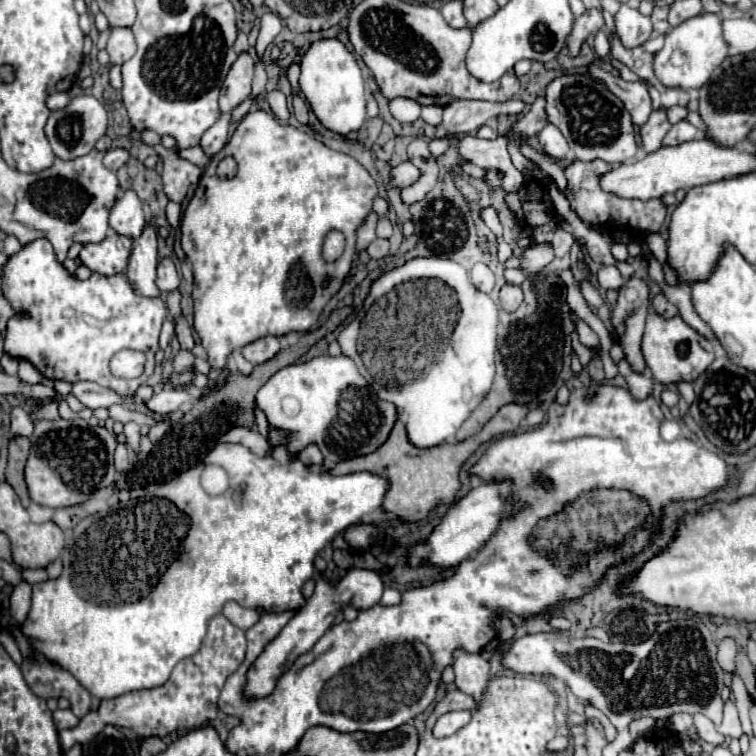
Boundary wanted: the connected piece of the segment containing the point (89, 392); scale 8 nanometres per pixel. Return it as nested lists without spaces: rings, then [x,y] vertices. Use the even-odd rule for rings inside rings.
[[[79,381],[74,383],[72,394],[89,409],[97,407],[111,407],[115,403],[123,403],[123,397],[111,389],[105,389],[93,381]]]

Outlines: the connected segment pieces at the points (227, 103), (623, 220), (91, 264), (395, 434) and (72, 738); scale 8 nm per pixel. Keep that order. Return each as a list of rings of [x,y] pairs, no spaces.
[[[243,53],[233,63],[219,95],[219,111],[231,113],[239,103],[243,103],[251,95],[251,81],[253,81],[253,57]]]
[[[575,161],[571,167],[565,169],[569,187],[567,187],[567,197],[571,201],[571,207],[575,209],[575,213],[585,221],[585,223],[593,223],[593,225],[605,225],[609,221],[615,221],[619,225],[629,225],[637,231],[647,231],[647,233],[657,233],[663,225],[665,213],[667,209],[661,205],[661,199],[651,199],[651,201],[637,201],[637,199],[619,199],[611,193],[601,191],[599,187],[599,175],[609,171],[611,165],[605,161]]]
[[[113,233],[99,243],[85,245],[79,253],[79,259],[95,273],[115,275],[125,271],[129,253],[131,253],[131,239],[119,233]]]
[[[509,403],[509,405],[501,407],[497,411],[497,415],[477,435],[473,435],[461,443],[455,443],[455,445],[443,443],[443,445],[431,447],[425,451],[425,455],[421,453],[421,449],[413,447],[407,441],[405,425],[399,419],[395,423],[391,435],[389,435],[389,441],[385,441],[385,445],[381,445],[381,449],[377,449],[365,457],[341,461],[333,469],[329,469],[329,473],[347,475],[347,473],[357,473],[357,471],[369,471],[369,473],[377,473],[377,475],[385,477],[389,481],[389,489],[387,489],[385,499],[383,499],[383,509],[387,513],[399,515],[401,521],[407,521],[407,523],[423,521],[429,515],[429,511],[435,507],[435,503],[453,503],[453,499],[459,491],[459,469],[471,457],[471,453],[481,443],[491,441],[499,433],[513,433],[519,427],[519,423],[525,419],[527,411],[529,411],[527,405]]]
[[[219,613],[209,621],[209,631],[205,635],[201,649],[193,657],[187,657],[185,661],[181,661],[173,669],[165,685],[143,689],[143,691],[131,691],[121,697],[101,701],[97,709],[89,711],[79,721],[77,727],[59,731],[59,743],[63,751],[69,751],[77,743],[91,741],[91,737],[101,733],[105,725],[131,727],[143,737],[165,737],[171,731],[203,727],[215,719],[217,697],[227,677],[237,671],[243,659],[245,659],[245,631],[235,627],[223,613]]]

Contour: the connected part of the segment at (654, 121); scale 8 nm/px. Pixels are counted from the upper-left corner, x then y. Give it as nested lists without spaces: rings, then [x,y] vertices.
[[[653,111],[649,121],[641,127],[641,141],[643,141],[643,149],[647,153],[653,153],[661,147],[663,137],[667,135],[667,131],[671,129],[671,125],[667,123],[665,111]]]

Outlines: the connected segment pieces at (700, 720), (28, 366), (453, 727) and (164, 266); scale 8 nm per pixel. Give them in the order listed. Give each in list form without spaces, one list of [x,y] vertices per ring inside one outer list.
[[[701,713],[693,715],[693,727],[695,727],[695,733],[701,741],[707,741],[707,743],[713,743],[713,745],[721,745],[725,741],[725,737],[721,733],[717,733],[713,721],[709,721]]]
[[[25,359],[19,361],[19,371],[17,371],[17,375],[19,375],[23,381],[27,381],[27,383],[39,383],[39,381],[43,379],[41,373],[37,373],[37,367],[35,367],[33,363],[25,361]]]
[[[455,711],[455,713],[445,713],[443,717],[439,717],[439,721],[435,723],[433,735],[435,737],[449,737],[453,733],[457,733],[457,729],[465,727],[469,723],[469,717],[473,717],[473,711]]]
[[[161,259],[159,267],[157,267],[157,287],[161,291],[175,291],[179,287],[181,279],[179,273],[175,269],[175,263],[171,259]]]

